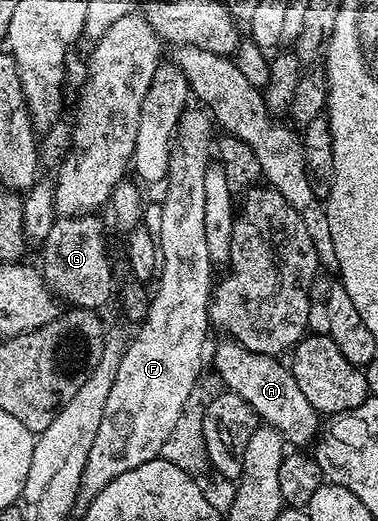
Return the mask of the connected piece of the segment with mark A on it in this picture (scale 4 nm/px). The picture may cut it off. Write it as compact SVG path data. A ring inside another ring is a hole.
M228 337L222 338L222 340L222 343L214 351L212 348L211 359L213 355L213 367L217 370L218 377L225 382L224 386L239 397L243 397L243 401L247 401L247 405L251 405L251 409L257 414L258 420L264 426L276 429L286 444L292 445L297 449L304 448L306 446L304 443L312 444L319 434L323 419L311 405L311 401L307 401L307 397L303 397L292 370L286 364L284 367L280 358L264 355L263 353L255 353L251 349L247 349L242 343L237 343L234 339Z

